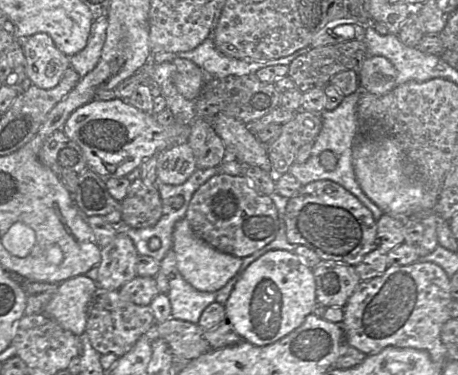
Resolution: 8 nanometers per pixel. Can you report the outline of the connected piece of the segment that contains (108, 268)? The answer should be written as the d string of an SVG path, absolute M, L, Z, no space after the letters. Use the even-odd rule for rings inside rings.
M125 231L101 248L96 284L98 291L119 290L125 283L137 276L138 252Z

